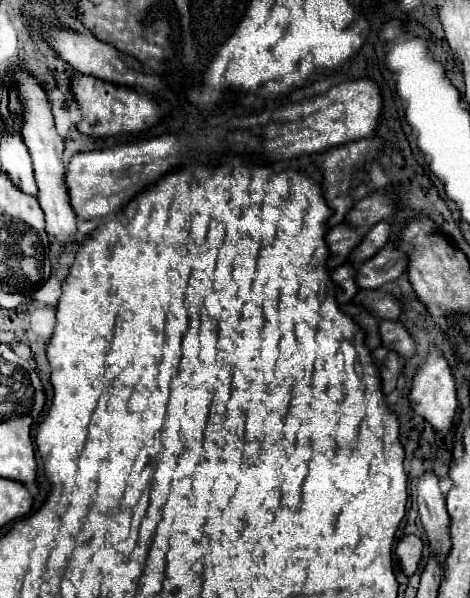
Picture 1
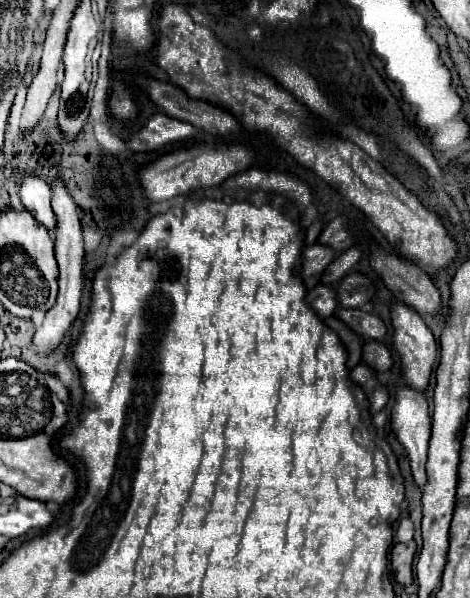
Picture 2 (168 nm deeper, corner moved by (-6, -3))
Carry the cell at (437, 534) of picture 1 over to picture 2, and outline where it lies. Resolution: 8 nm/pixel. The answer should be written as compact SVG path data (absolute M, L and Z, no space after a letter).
M399 386L397 402L391 412L391 426L409 454L415 484L423 488L427 484L425 464L427 464L427 446L431 436L431 420L429 420L425 396L407 386Z

